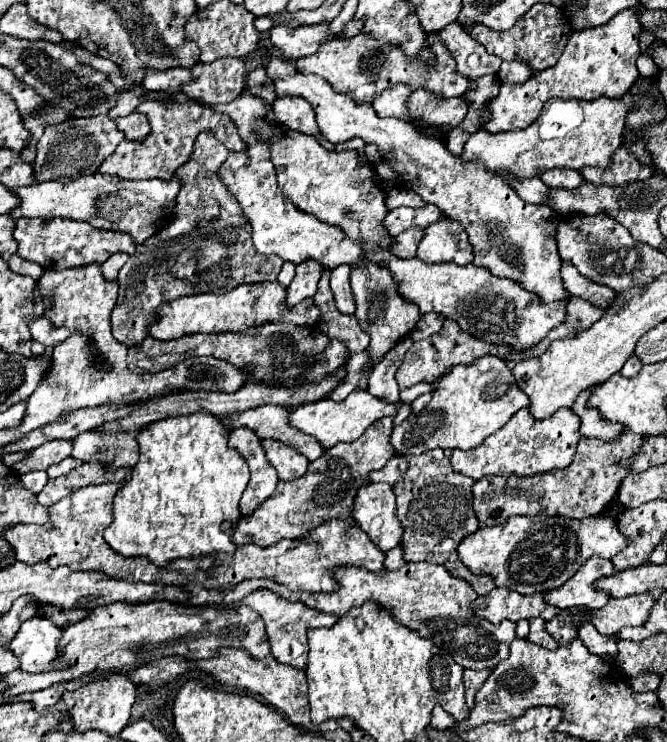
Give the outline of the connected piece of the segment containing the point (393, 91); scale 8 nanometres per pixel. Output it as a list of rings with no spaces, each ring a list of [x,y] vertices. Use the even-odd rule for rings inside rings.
[[[398,83],[394,87],[388,87],[382,95],[378,95],[372,101],[372,107],[378,117],[396,117],[396,119],[402,119],[402,121],[414,125],[424,135],[432,135],[432,137],[442,135],[442,139],[446,139],[448,133],[452,131],[452,127],[428,127],[426,123],[422,123],[422,119],[414,117],[406,107],[410,95],[412,95],[412,89],[406,87],[404,83]]]

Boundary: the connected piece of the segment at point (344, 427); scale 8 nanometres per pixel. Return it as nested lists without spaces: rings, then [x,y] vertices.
[[[356,389],[342,403],[336,403],[336,401],[330,401],[330,399],[320,399],[320,401],[314,401],[314,403],[298,405],[294,411],[290,411],[288,421],[298,431],[304,431],[306,435],[312,435],[322,445],[322,449],[330,449],[340,441],[342,443],[356,441],[374,421],[378,421],[386,415],[396,415],[396,411],[398,411],[398,403],[386,403],[382,399],[372,397],[368,391]]]

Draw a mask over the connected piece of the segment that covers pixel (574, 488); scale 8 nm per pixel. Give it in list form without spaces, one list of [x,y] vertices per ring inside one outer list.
[[[624,431],[618,439],[602,443],[602,439],[582,437],[574,455],[574,461],[560,471],[546,471],[542,475],[518,477],[518,475],[486,475],[472,487],[474,513],[482,525],[500,525],[512,515],[546,515],[546,517],[570,517],[584,519],[598,515],[606,503],[618,491],[628,471],[620,471],[616,465],[620,459],[634,455],[642,445],[642,435]]]

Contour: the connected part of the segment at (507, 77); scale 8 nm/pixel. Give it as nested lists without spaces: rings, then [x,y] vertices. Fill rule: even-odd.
[[[502,61],[502,67],[498,71],[500,83],[524,83],[528,79],[528,65],[526,61]]]

